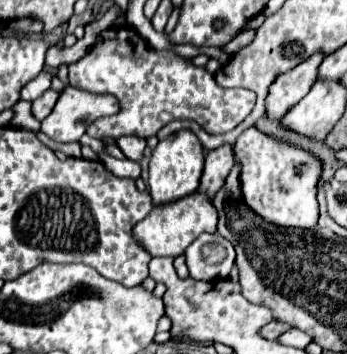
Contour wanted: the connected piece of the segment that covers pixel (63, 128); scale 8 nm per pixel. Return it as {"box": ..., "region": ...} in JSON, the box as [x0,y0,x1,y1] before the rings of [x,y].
{"box":[40,87,118,143],"region":[[[66,87],[52,113],[42,121],[40,131],[56,143],[80,141],[94,119],[114,115],[116,111],[118,103],[112,95],[92,95],[88,91],[78,91],[76,87]]]}

